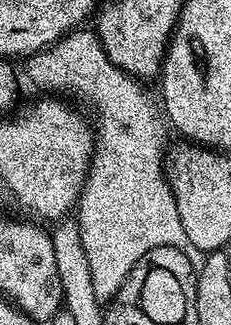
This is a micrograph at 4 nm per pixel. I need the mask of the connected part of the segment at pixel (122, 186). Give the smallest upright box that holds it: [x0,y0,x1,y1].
[24,28,206,305]

